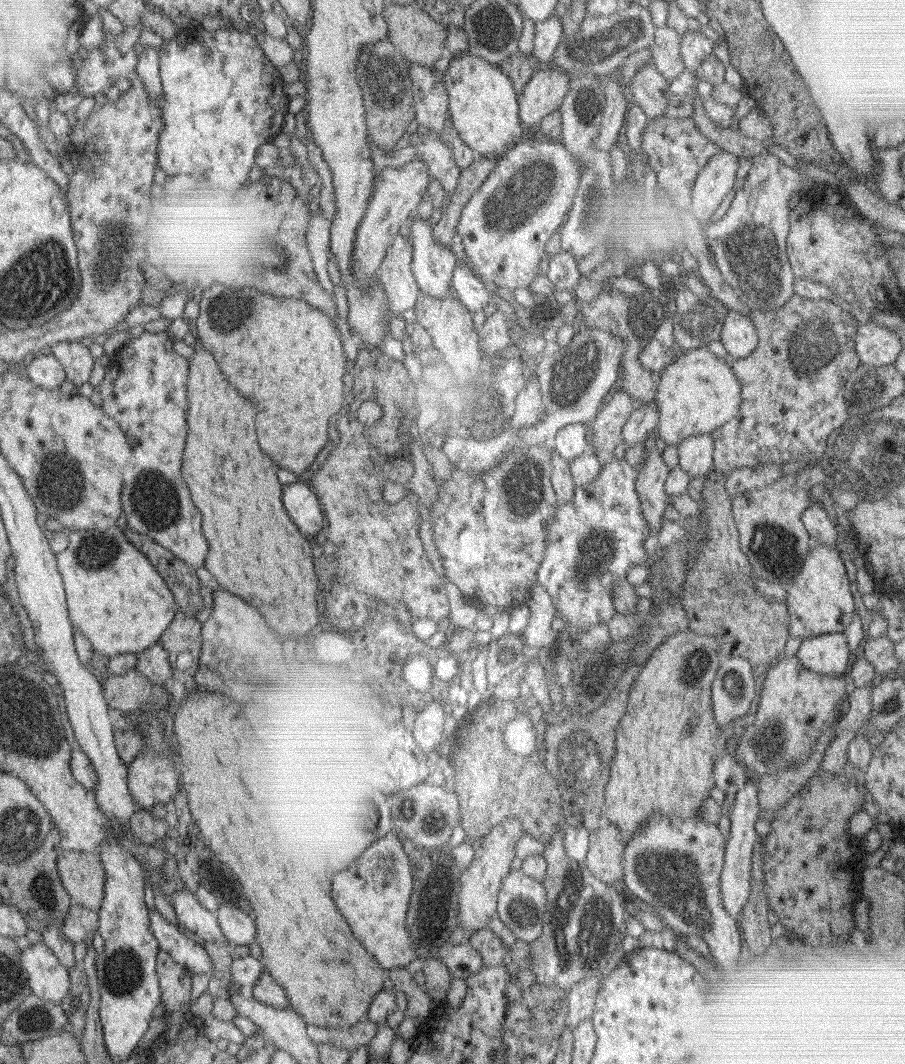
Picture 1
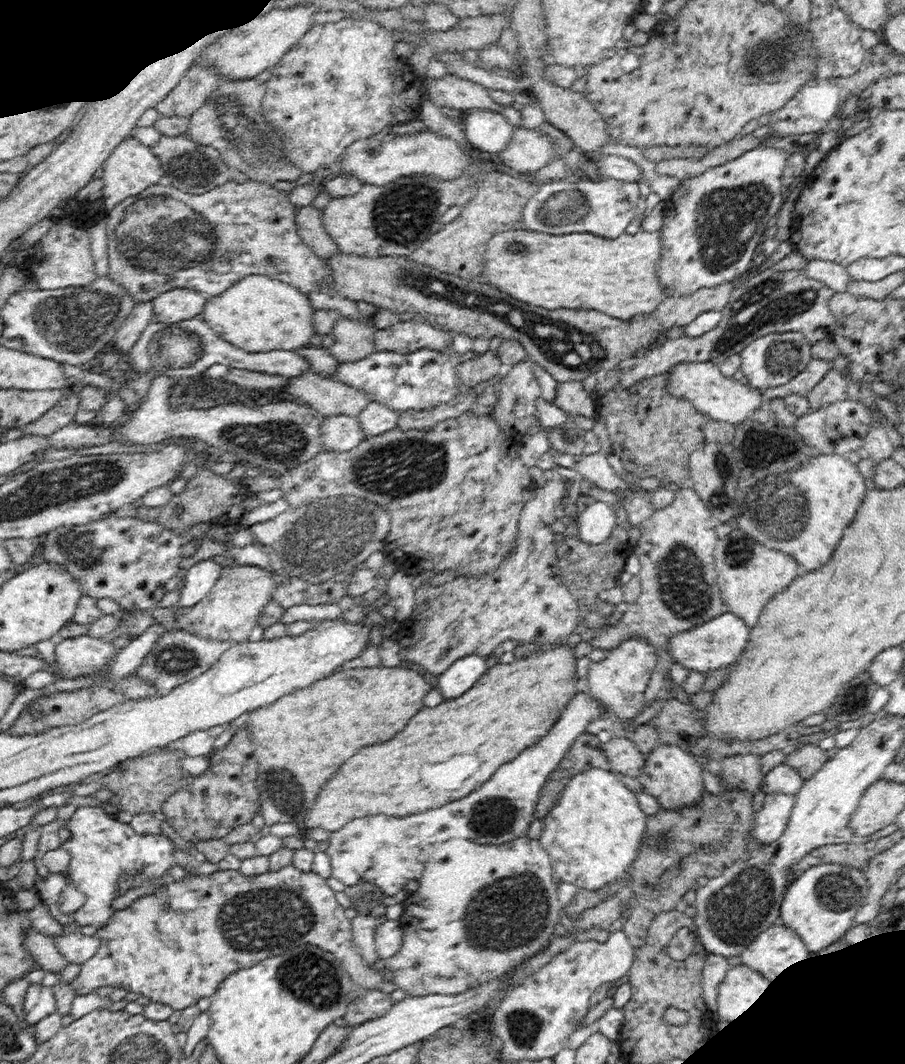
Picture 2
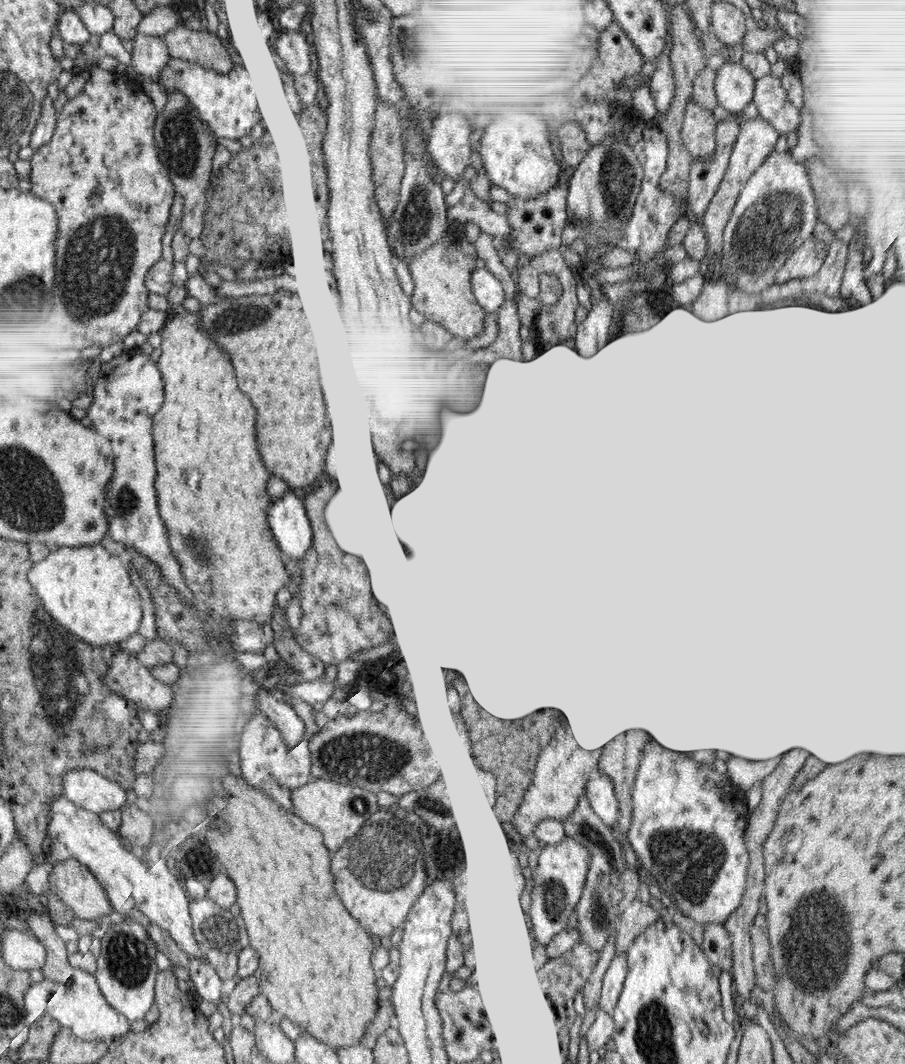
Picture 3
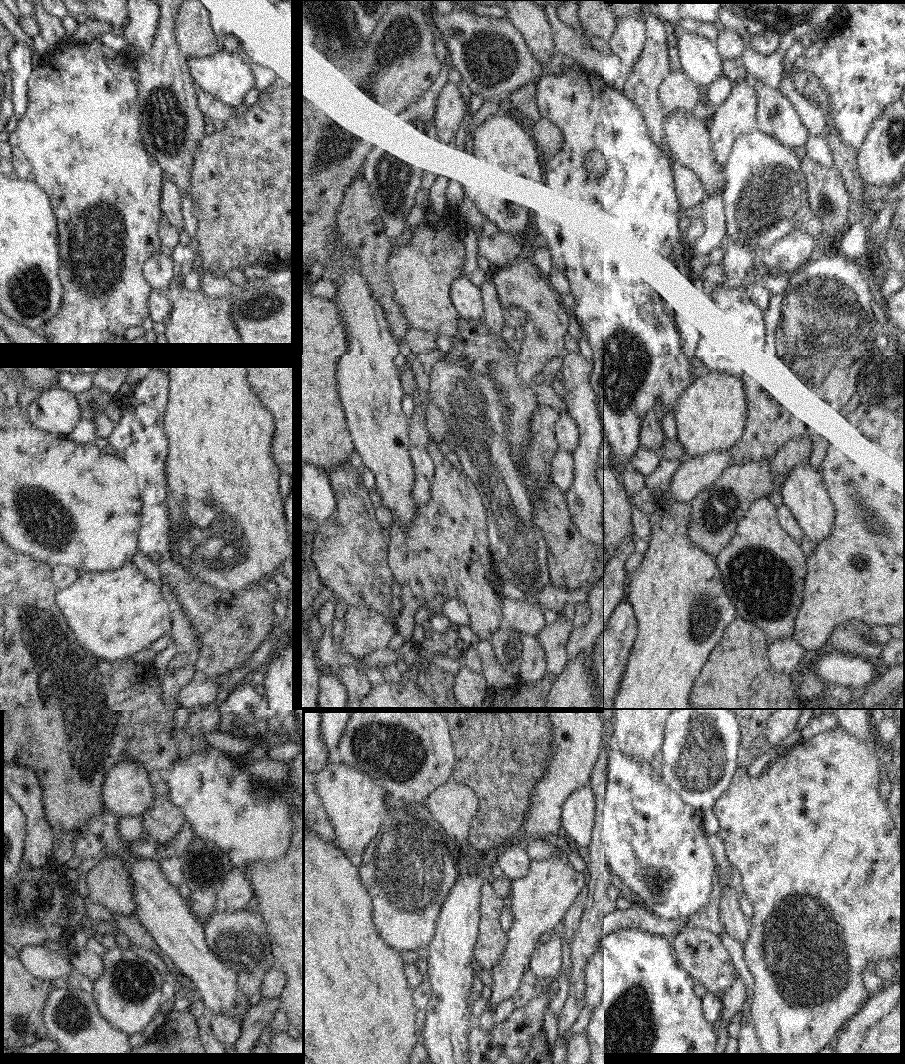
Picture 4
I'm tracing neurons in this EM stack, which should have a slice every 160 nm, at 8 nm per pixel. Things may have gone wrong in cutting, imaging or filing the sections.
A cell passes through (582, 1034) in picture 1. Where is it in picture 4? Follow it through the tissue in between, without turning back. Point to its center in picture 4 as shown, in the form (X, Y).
(595, 990)

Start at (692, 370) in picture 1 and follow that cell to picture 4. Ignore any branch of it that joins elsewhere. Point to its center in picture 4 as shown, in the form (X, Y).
(712, 415)

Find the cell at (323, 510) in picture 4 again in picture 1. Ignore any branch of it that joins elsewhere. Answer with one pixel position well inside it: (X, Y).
(302, 505)

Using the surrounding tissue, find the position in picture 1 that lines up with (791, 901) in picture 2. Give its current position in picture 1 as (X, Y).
(14, 782)

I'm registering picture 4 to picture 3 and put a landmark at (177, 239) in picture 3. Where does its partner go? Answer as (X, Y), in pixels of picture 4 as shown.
(171, 227)

